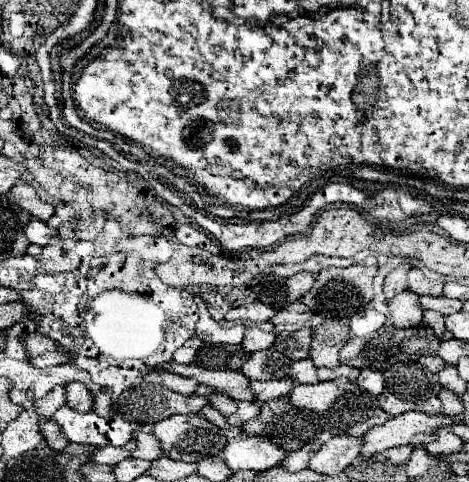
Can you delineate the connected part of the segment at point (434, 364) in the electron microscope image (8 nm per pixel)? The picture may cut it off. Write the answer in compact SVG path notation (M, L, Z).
M426 355L426 357L420 357L418 362L422 363L426 369L430 369L432 373L442 371L442 369L444 369L444 365L446 365L438 355Z

